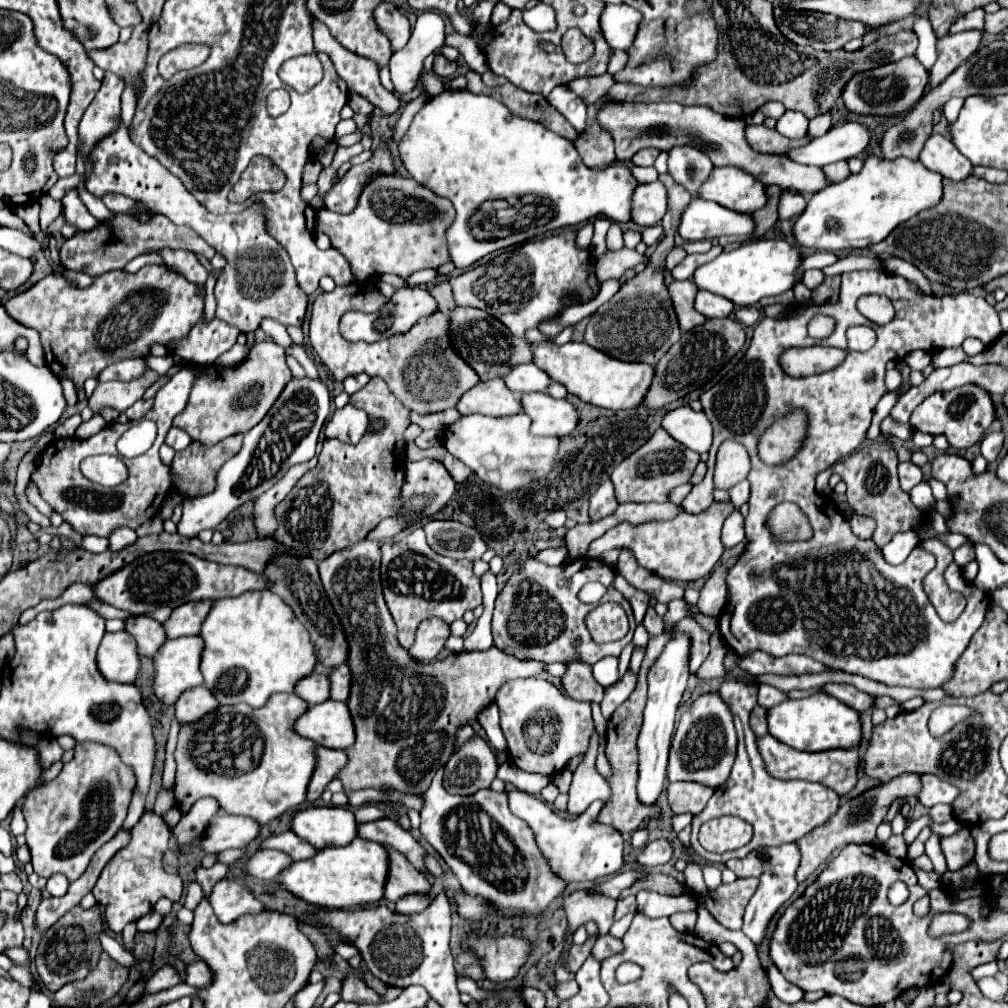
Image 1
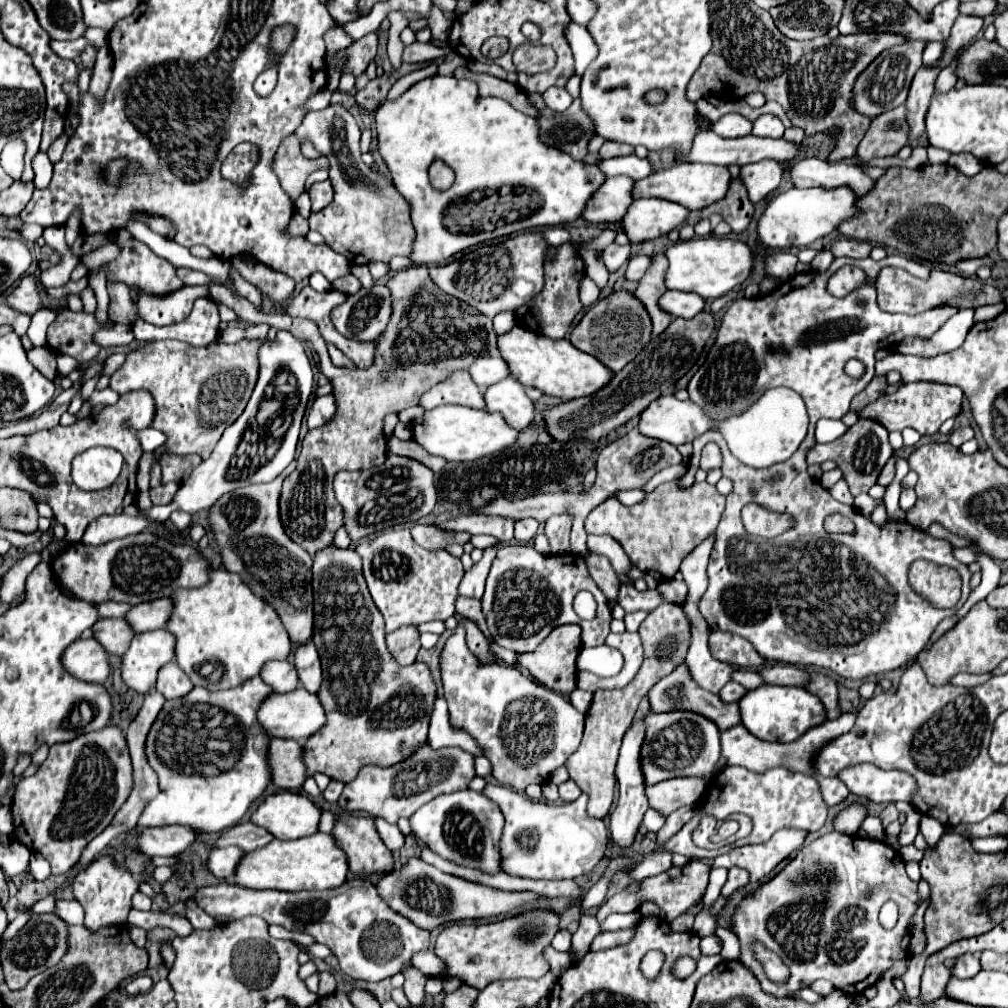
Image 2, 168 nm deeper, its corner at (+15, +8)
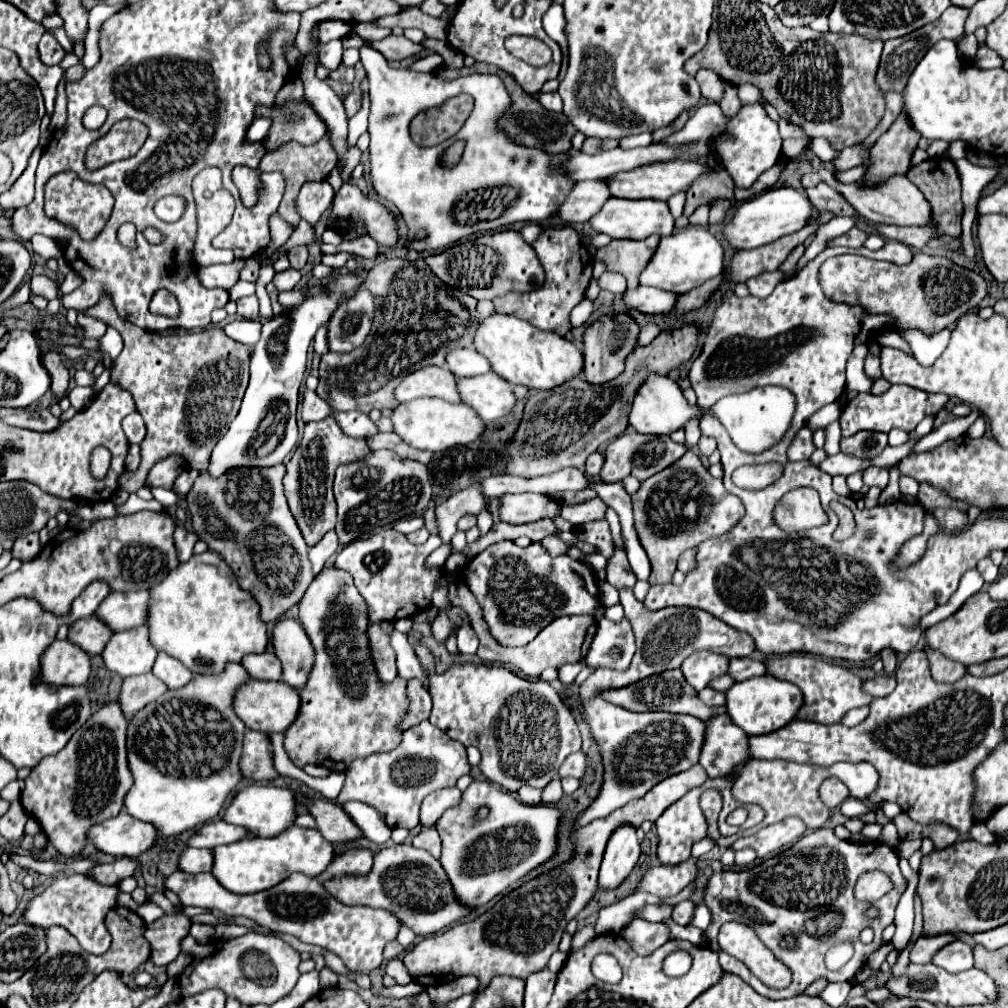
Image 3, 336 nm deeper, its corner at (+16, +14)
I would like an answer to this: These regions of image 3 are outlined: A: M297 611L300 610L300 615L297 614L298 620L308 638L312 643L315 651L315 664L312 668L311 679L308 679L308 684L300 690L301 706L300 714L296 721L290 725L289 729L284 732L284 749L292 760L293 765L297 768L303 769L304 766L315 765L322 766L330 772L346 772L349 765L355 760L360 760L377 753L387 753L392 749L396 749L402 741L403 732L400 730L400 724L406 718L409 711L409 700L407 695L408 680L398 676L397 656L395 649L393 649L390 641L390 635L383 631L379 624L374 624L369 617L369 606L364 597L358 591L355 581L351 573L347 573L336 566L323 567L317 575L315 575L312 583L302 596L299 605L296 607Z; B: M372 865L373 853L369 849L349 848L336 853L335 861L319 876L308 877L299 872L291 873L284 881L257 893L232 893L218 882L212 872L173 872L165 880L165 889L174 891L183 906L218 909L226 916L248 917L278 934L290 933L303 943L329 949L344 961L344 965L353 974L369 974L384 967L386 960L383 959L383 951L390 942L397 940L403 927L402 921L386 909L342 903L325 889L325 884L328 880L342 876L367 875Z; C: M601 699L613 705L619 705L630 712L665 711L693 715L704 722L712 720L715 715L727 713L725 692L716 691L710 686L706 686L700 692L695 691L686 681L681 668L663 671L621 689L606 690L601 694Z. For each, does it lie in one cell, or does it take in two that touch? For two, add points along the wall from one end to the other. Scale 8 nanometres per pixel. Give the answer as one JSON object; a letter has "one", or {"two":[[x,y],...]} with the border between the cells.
{"A":{"two":[[370,623],[367,634],[378,675],[384,681],[390,681],[397,676]]},"B":"one","C":{"two":[[698,692],[697,695],[706,704],[710,706],[724,706]]}}

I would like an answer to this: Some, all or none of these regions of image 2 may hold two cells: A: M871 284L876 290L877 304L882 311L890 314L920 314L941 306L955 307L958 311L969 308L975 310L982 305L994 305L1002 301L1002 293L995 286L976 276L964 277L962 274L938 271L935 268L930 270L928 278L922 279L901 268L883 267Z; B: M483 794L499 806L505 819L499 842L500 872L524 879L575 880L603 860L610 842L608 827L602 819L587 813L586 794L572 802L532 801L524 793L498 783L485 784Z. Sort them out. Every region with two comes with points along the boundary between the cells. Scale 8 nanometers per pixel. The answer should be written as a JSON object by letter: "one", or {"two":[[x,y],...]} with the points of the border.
{"A":"one","B":"one"}

